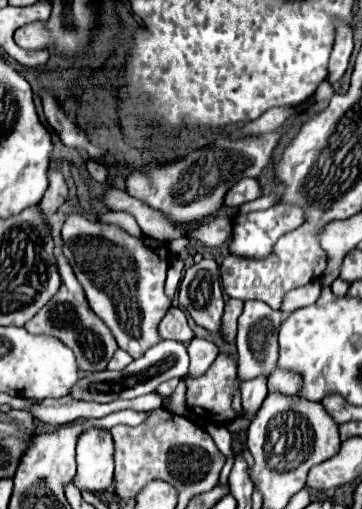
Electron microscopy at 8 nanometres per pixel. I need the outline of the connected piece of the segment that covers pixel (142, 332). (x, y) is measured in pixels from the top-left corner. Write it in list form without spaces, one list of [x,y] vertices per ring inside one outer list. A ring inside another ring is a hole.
[[[63,224],[61,238],[65,242],[63,254],[85,288],[95,314],[107,322],[119,348],[133,358],[141,358],[161,340],[157,326],[171,306],[163,292],[169,270],[167,244],[151,238],[133,238],[107,224]]]

